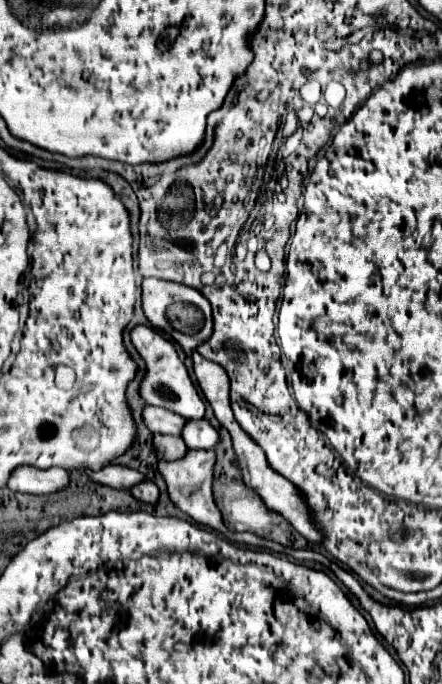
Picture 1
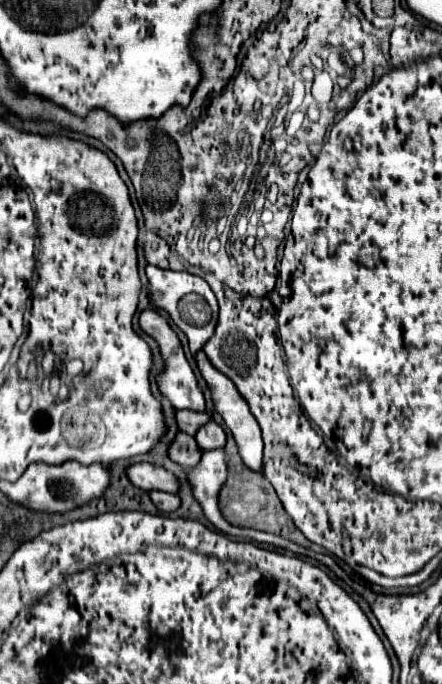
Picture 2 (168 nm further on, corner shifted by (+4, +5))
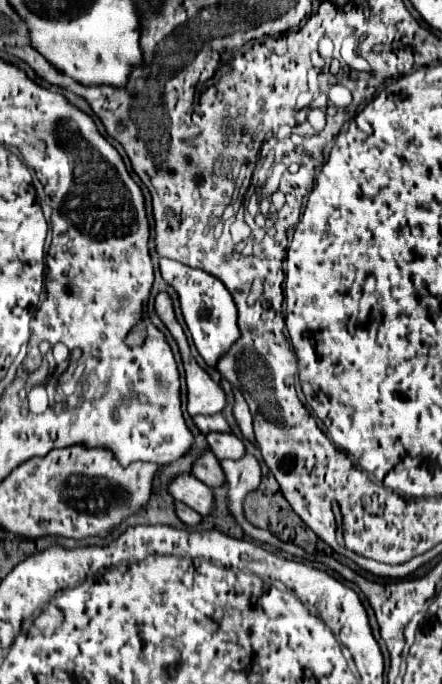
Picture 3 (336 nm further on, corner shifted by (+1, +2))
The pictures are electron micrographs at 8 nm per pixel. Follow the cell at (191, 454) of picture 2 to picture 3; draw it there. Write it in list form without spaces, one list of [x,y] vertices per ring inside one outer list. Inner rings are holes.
[[[209,448],[193,462],[191,474],[195,478],[199,478],[203,484],[207,484],[209,488],[221,486],[225,482],[225,476],[223,476],[223,470],[219,466],[219,460],[209,452]]]

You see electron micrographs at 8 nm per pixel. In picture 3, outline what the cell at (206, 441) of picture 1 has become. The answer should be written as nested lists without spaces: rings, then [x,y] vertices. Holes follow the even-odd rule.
[[[209,432],[207,434],[207,444],[219,460],[223,460],[223,458],[233,458],[235,460],[235,458],[241,458],[245,454],[243,442],[229,432],[225,432],[225,434],[223,432]]]

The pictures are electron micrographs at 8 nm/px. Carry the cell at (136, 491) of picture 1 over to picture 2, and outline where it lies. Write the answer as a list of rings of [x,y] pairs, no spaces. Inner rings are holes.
[[[150,491],[150,497],[154,501],[154,505],[164,511],[164,513],[172,513],[180,507],[180,497],[172,495],[172,493],[162,493],[162,491]]]

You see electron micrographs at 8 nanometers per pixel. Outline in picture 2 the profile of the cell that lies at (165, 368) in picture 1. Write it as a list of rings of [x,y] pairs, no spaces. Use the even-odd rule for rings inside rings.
[[[144,309],[140,313],[140,327],[152,335],[156,339],[156,343],[160,345],[160,351],[166,359],[166,371],[158,377],[158,387],[162,391],[164,397],[168,397],[168,401],[176,407],[176,409],[192,409],[192,411],[204,411],[204,393],[202,389],[198,387],[198,379],[184,355],[184,349],[182,349],[182,343],[176,335],[176,331],[170,327],[170,323],[162,317],[162,313],[158,309]]]

